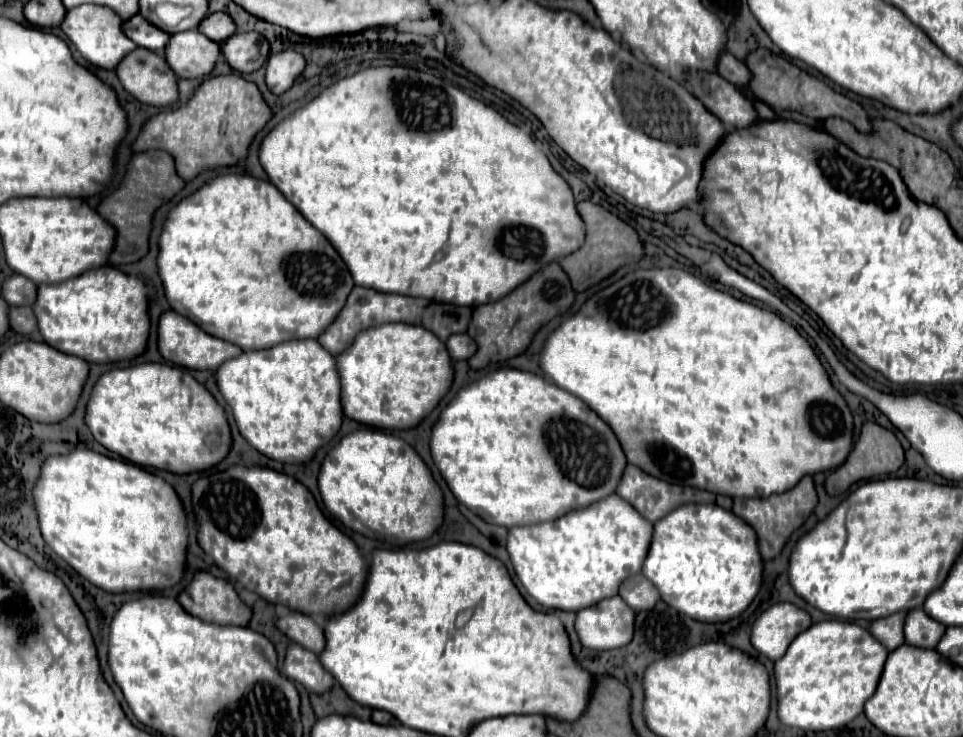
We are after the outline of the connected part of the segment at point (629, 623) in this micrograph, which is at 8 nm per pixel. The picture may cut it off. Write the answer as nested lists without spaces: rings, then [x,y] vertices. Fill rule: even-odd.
[[[621,596],[601,600],[599,604],[579,610],[575,622],[579,640],[591,650],[613,650],[627,646],[635,632],[635,612]]]

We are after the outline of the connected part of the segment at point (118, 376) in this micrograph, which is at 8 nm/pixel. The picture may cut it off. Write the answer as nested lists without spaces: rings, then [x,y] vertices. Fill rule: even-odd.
[[[137,364],[127,368],[113,368],[103,374],[91,394],[85,422],[91,428],[95,440],[121,458],[157,470],[175,474],[203,472],[219,464],[233,446],[231,426],[225,408],[211,396],[211,392],[199,384],[189,372],[169,364]]]

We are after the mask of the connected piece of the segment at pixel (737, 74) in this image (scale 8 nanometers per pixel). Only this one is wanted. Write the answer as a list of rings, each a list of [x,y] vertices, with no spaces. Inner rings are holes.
[[[727,50],[721,52],[721,60],[717,62],[717,72],[725,76],[729,82],[733,82],[735,86],[745,86],[749,84],[749,78],[751,78],[747,66],[741,60],[737,60],[733,54],[729,54]]]

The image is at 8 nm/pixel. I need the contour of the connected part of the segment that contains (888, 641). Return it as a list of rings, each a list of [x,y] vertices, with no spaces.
[[[897,612],[893,616],[887,616],[885,620],[875,620],[871,624],[871,634],[879,642],[883,642],[885,648],[895,650],[905,642],[905,636],[903,636],[905,618],[907,618],[907,612]]]

